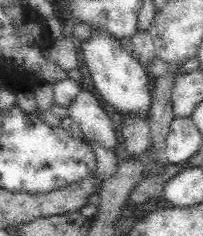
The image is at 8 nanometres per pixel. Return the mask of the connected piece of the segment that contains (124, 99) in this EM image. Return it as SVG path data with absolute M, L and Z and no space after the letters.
M92 28L88 40L81 42L81 59L86 62L98 93L120 115L130 113L140 119L148 119L151 108L151 83L145 67L138 62L120 39L110 36L105 30Z

